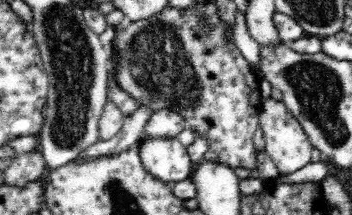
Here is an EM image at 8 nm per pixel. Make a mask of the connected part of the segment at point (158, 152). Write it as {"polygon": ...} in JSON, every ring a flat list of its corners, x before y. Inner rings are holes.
{"polygon":[[147,137,138,144,138,153,146,170,167,184,191,178,196,167,187,147,176,138]]}

